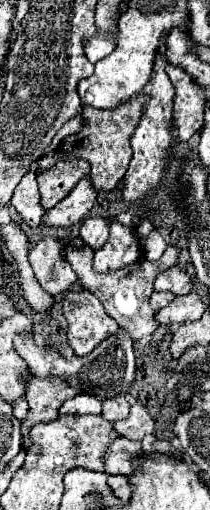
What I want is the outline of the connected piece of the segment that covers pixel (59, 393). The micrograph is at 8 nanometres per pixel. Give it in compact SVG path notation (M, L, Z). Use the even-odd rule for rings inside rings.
M35 378L31 380L27 388L27 402L29 402L29 414L21 422L23 432L23 444L29 448L29 430L39 422L51 422L59 416L59 406L79 394L77 388L71 388L67 382L59 378Z

